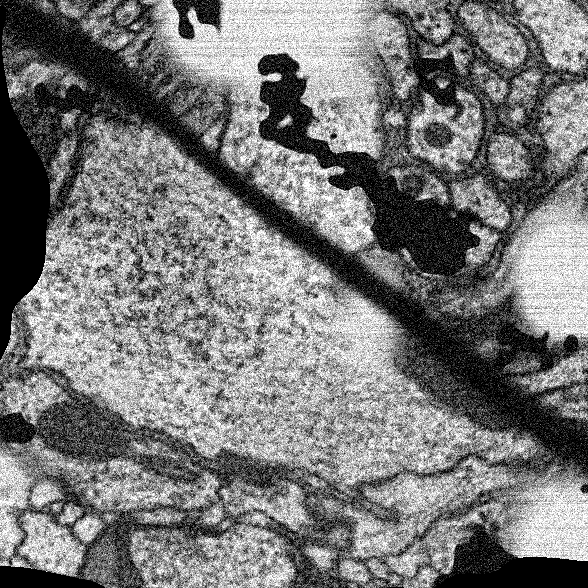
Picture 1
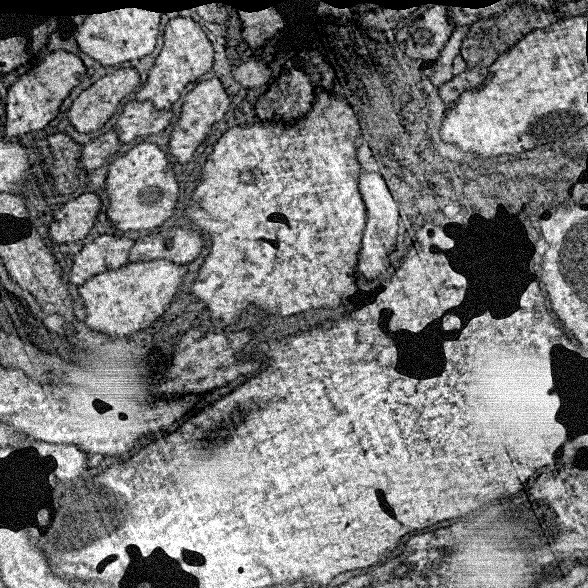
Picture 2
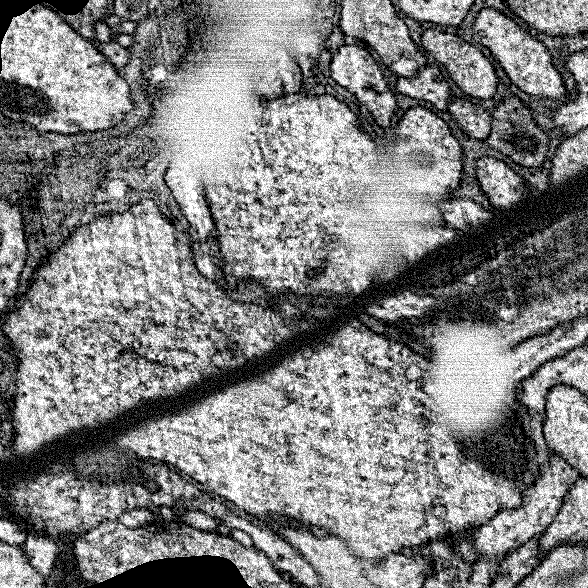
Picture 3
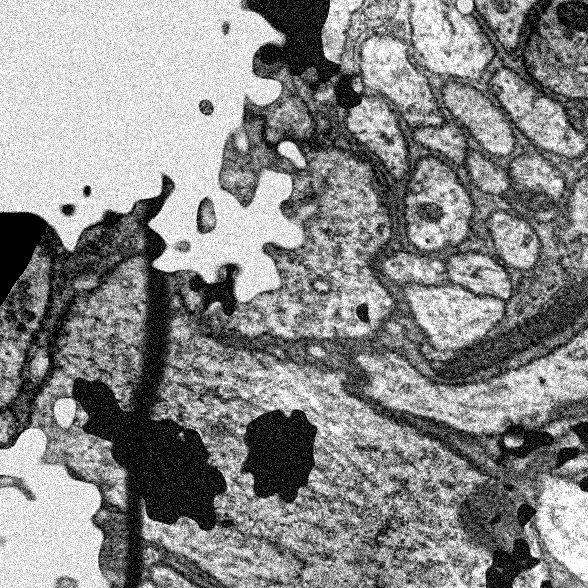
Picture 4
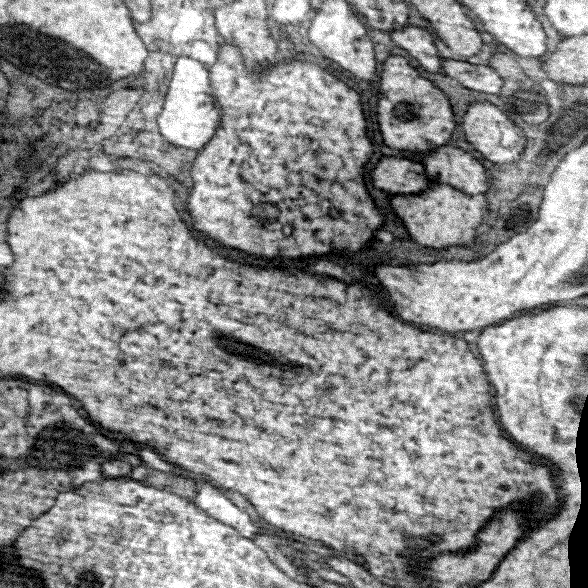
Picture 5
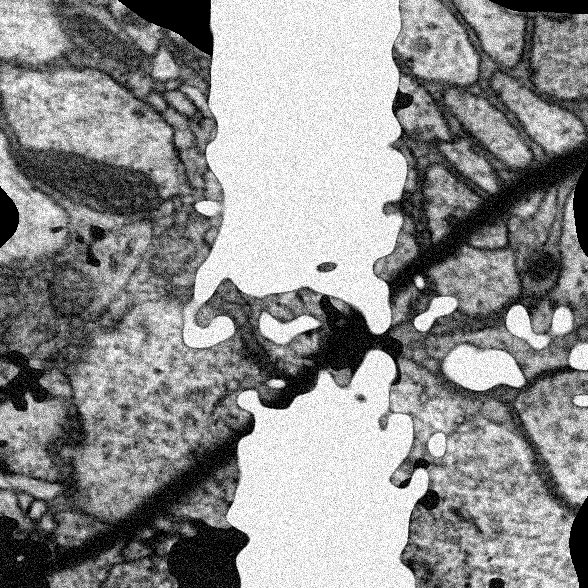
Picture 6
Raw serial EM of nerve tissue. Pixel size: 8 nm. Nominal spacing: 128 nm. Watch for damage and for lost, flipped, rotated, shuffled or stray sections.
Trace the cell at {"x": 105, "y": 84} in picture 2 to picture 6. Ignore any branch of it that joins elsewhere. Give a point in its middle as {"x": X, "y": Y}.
{"x": 482, "y": 119}

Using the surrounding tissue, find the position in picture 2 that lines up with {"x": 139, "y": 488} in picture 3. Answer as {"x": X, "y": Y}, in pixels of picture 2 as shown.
{"x": 418, "y": 569}

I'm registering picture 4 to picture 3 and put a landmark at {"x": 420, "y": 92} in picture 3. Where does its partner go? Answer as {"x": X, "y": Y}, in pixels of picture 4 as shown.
{"x": 430, "y": 139}

